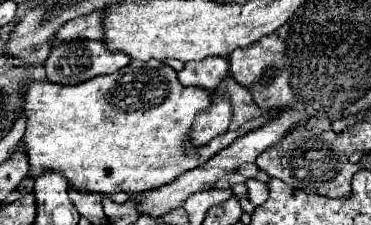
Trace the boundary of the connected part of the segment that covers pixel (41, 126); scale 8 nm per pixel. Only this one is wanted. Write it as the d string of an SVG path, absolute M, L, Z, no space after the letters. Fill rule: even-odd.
M131 60L125 68L121 68L121 72L113 72L109 76L97 76L97 78L91 78L87 82L81 82L77 86L59 86L59 84L53 84L53 82L31 82L27 92L25 92L25 106L23 110L27 112L29 116L29 122L27 122L27 130L25 130L25 136L21 138L21 144L25 144L27 148L27 154L29 154L29 166L31 166L31 172L29 176L39 176L43 170L61 170L65 174L65 178L69 180L69 186L77 188L77 190L83 190L83 192L99 192L99 194L111 194L111 192L127 192L127 194L133 194L133 192L147 192L147 190L153 190L153 188L161 188L163 184L169 184L173 182L177 176L193 170L193 168L199 168L201 164L205 164L207 160L211 160L219 150L227 148L229 144L233 144L233 140L241 138L245 132L253 132L253 128L261 128L265 126L273 116L277 116L279 112L283 110L289 110L289 108L281 108L281 110L269 110L249 122L245 122L245 126L241 126L237 132L225 132L217 138L213 138L209 144L205 146L193 146L191 140L189 140L189 132L193 130L193 120L197 116L197 112L205 112L205 108L209 106L209 100L211 100L211 92L205 92L203 88L197 88L197 86L183 86L179 80L177 80L177 72L163 64L163 62L157 62L157 60L149 60L149 62L141 62L141 60Z

